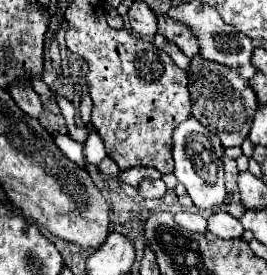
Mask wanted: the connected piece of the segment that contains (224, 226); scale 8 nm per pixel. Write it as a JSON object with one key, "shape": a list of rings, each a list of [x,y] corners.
{"shape":[[[214,211],[208,217],[208,231],[214,233],[216,237],[222,237],[222,239],[234,239],[234,237],[242,235],[244,227],[230,213],[226,213],[226,211]]]}

